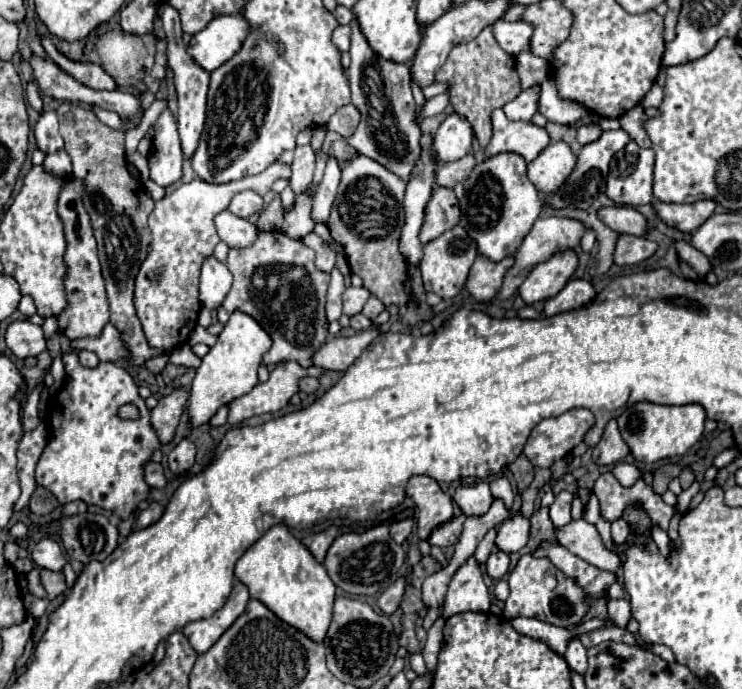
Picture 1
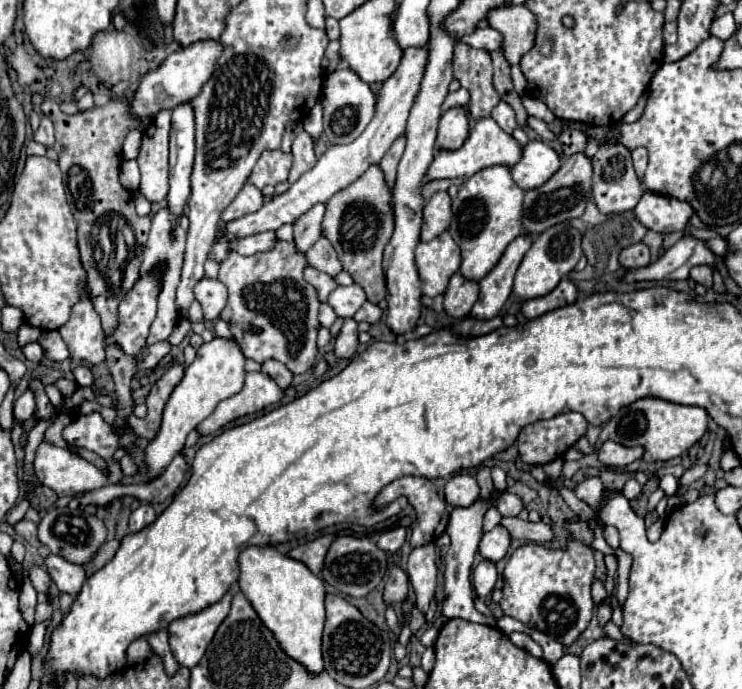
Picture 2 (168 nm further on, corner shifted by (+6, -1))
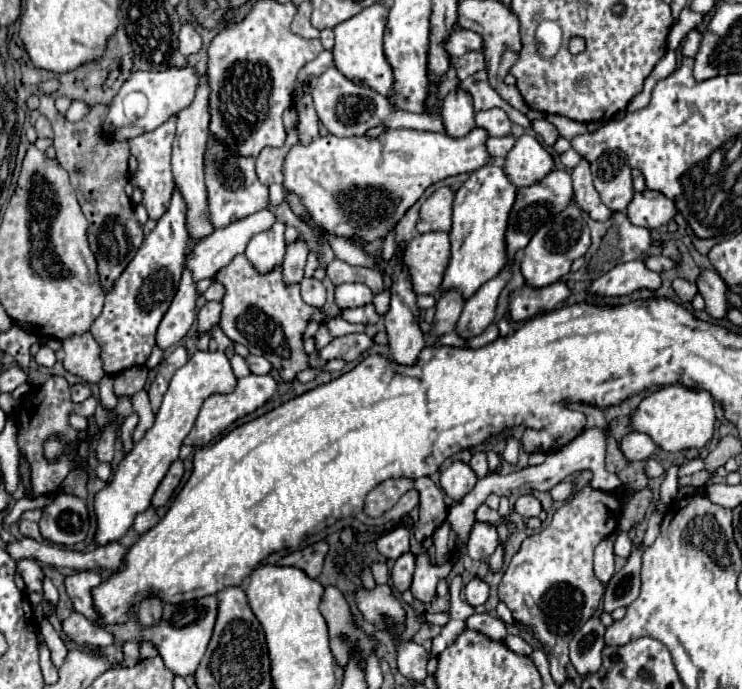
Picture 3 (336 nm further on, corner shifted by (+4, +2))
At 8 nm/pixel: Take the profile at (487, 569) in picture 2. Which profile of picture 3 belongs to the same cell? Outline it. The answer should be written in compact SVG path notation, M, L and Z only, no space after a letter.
M474 576L468 586L466 586L466 602L472 604L472 606L480 606L488 600L488 594L490 594L490 586L488 582L484 582L480 576Z

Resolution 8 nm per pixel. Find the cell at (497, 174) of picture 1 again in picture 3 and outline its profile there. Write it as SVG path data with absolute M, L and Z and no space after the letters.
M486 164L470 174L456 192L450 244L452 256L444 274L442 290L458 288L464 298L470 298L484 282L494 278L508 262L506 258L506 226L514 206L518 188L508 180L506 172L494 164Z

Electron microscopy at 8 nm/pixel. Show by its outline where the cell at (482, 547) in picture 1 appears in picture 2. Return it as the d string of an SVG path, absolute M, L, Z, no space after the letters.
M490 507L488 509L488 513L484 515L484 531L490 531L490 529L494 529L496 525L500 525L500 513L498 513L498 509L496 507Z

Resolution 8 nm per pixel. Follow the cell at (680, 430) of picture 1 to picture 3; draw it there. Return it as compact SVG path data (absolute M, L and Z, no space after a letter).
M664 386L646 396L630 416L630 430L648 434L664 452L680 452L688 448L702 448L714 434L714 400L708 392L690 390L684 386Z

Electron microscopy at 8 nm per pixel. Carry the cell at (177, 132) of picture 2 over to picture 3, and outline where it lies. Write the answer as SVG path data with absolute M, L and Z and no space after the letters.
M178 190L172 192L172 202L166 214L158 220L156 228L146 236L142 248L116 280L114 290L106 294L104 310L94 320L90 332L102 346L102 362L106 374L118 374L132 366L144 366L148 360L158 324L166 314L184 268L184 256L188 250L186 234L186 202Z

